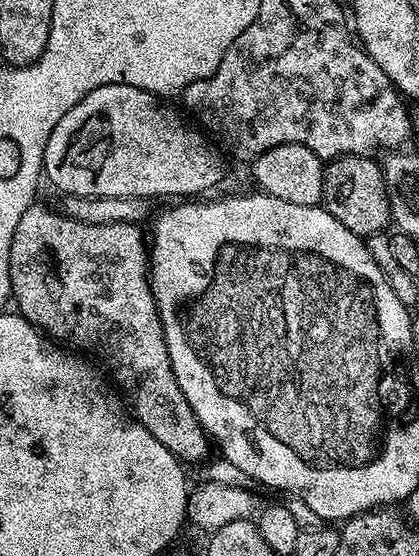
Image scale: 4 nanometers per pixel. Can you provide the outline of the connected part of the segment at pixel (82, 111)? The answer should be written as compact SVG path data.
M106 84L95 88L55 124L43 153L45 178L65 196L143 196L184 199L202 195L224 177L219 148L199 129L184 121L157 94L130 84Z

